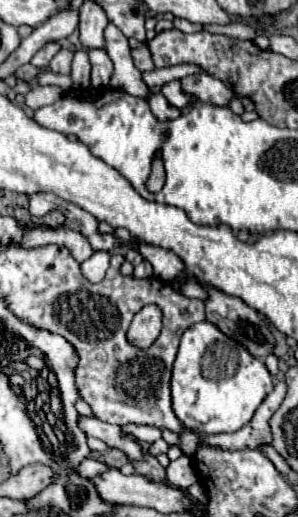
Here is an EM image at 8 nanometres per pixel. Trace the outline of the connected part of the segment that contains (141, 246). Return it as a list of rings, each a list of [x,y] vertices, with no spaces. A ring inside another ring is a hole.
[[[132,243],[132,249],[138,251],[152,267],[154,267],[154,275],[160,277],[162,281],[172,281],[174,277],[178,277],[178,273],[184,271],[184,263],[166,249],[148,245],[148,243]]]

